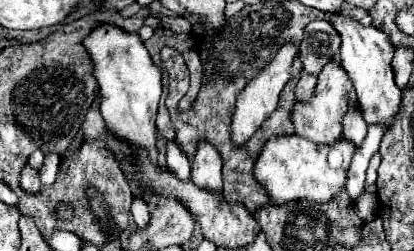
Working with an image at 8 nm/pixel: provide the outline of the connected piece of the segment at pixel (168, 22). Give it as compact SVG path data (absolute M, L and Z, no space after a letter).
M162 17L160 19L162 27L172 30L175 33L191 33L192 24L183 17Z

